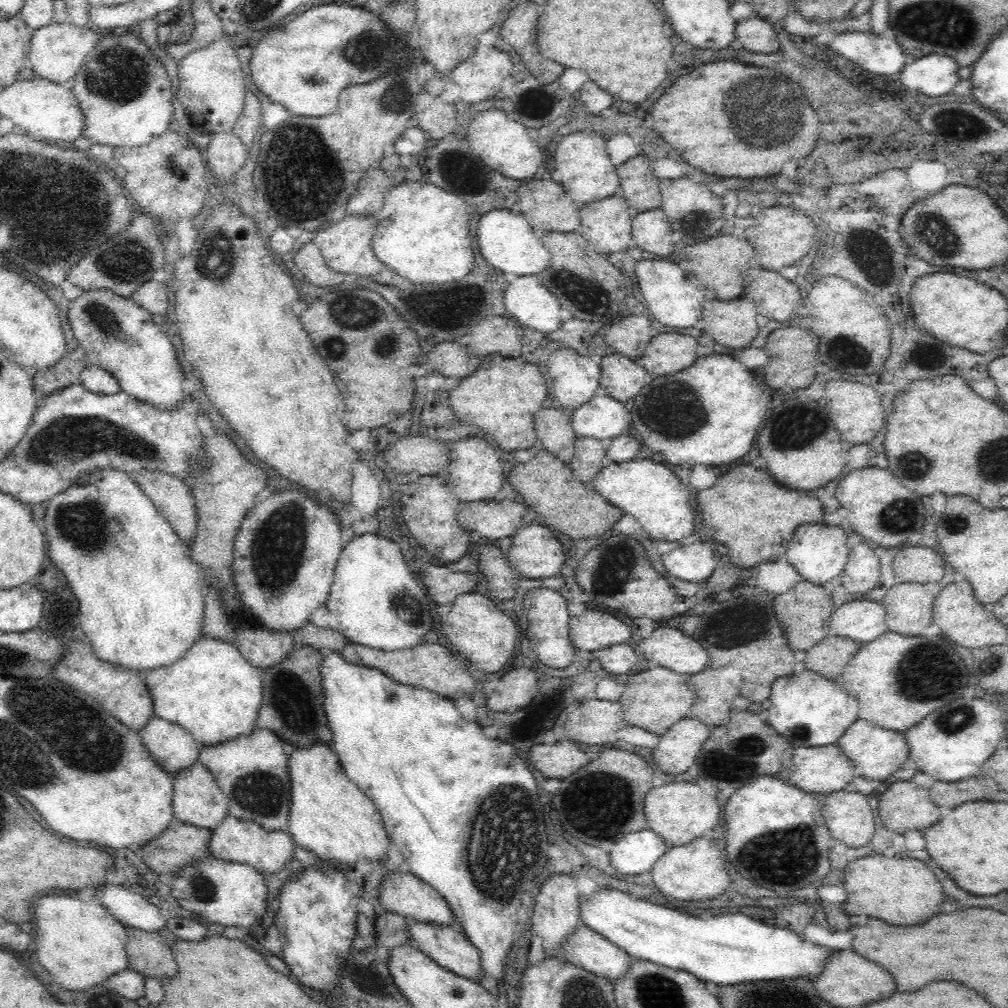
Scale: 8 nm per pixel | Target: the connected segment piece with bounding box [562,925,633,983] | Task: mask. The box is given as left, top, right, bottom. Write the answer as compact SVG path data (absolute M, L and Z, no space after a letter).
M579 925L579 928L563 943L562 957L565 961L592 972L598 977L607 978L611 983L624 977L633 962L622 948L585 925Z

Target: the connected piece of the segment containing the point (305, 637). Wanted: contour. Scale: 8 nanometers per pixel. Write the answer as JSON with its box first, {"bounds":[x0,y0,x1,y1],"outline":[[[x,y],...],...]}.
{"bounds":[290,621,348,653],"outline":[[[310,621],[306,622],[302,628],[292,630],[290,633],[292,633],[294,642],[296,642],[299,647],[311,646],[317,649],[327,648],[332,652],[341,653],[348,642],[344,635],[332,630],[329,626],[318,627]]]}

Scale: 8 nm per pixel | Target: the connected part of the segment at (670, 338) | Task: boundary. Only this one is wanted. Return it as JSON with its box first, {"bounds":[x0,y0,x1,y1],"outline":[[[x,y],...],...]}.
{"bounds":[634,333,697,378],"outline":[[[654,333],[642,356],[634,361],[649,372],[650,378],[676,374],[694,364],[697,346],[692,336]]]}

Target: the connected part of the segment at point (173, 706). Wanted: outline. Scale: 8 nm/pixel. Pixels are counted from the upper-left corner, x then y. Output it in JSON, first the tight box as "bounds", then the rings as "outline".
{"bounds":[142,633,262,746],"outline":[[[202,633],[202,636],[192,644],[192,648],[184,654],[184,658],[168,666],[144,670],[142,676],[152,695],[154,715],[168,722],[179,724],[194,737],[199,745],[212,746],[228,738],[250,736],[257,728],[256,718],[262,704],[261,670],[250,664],[234,643]]]}

